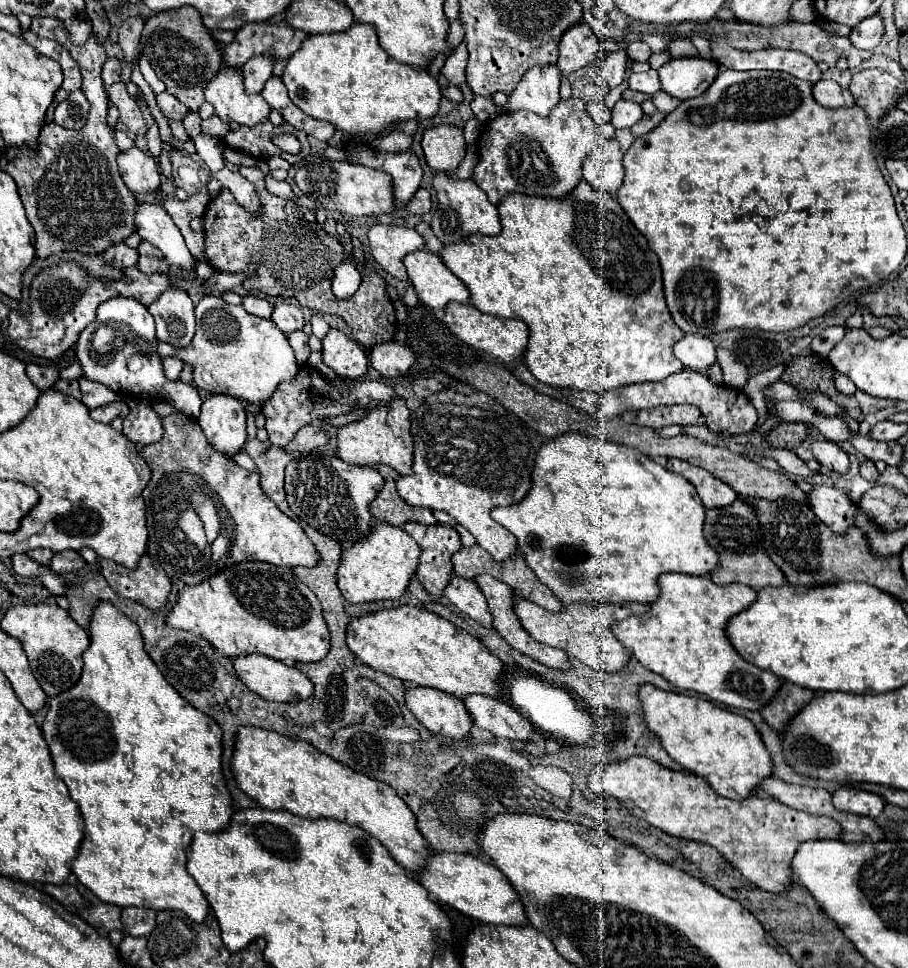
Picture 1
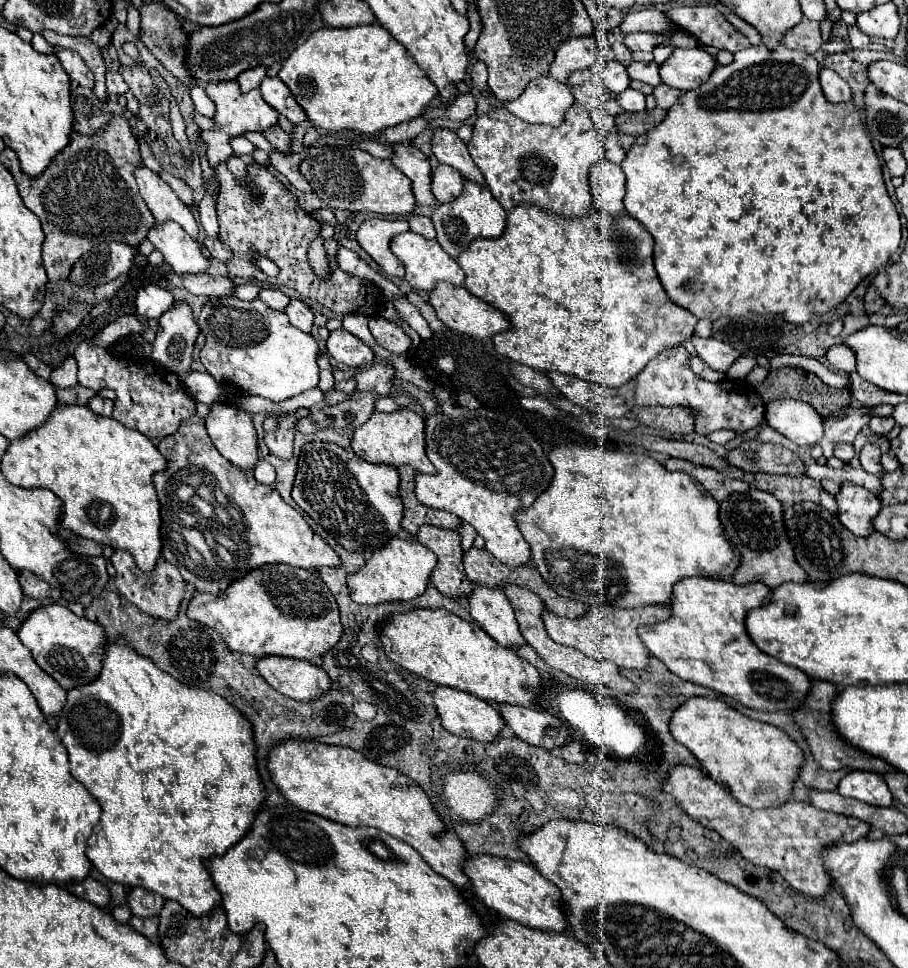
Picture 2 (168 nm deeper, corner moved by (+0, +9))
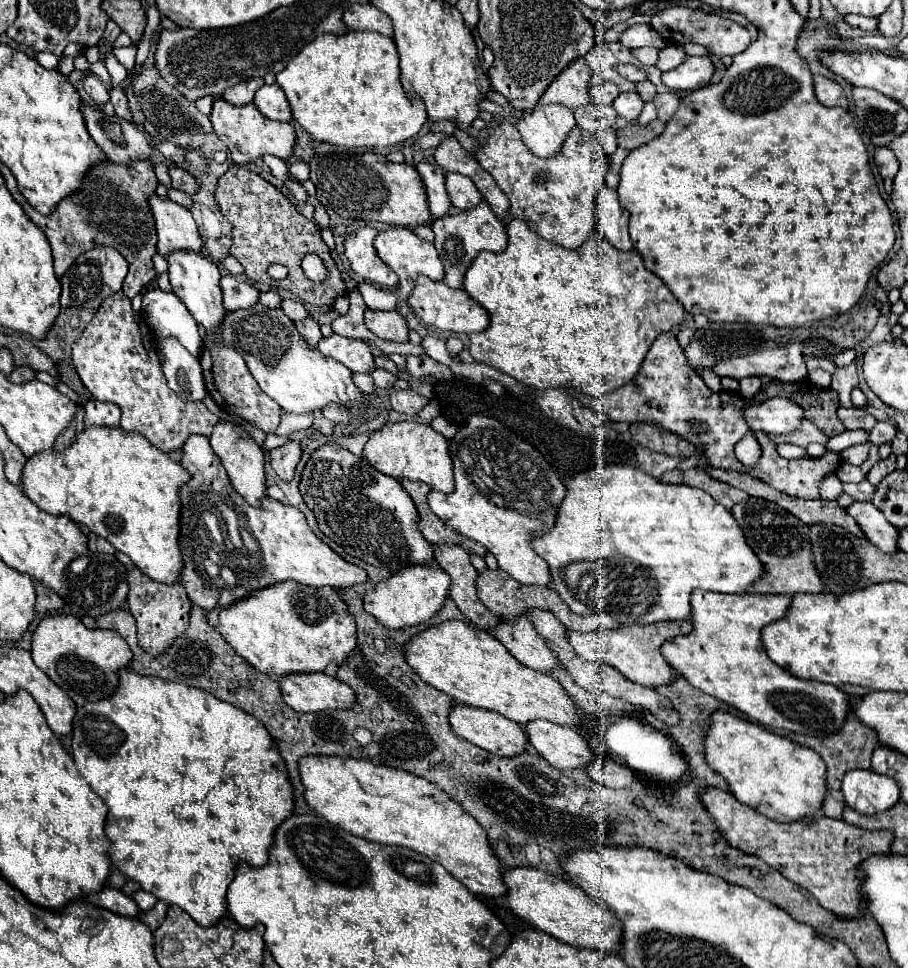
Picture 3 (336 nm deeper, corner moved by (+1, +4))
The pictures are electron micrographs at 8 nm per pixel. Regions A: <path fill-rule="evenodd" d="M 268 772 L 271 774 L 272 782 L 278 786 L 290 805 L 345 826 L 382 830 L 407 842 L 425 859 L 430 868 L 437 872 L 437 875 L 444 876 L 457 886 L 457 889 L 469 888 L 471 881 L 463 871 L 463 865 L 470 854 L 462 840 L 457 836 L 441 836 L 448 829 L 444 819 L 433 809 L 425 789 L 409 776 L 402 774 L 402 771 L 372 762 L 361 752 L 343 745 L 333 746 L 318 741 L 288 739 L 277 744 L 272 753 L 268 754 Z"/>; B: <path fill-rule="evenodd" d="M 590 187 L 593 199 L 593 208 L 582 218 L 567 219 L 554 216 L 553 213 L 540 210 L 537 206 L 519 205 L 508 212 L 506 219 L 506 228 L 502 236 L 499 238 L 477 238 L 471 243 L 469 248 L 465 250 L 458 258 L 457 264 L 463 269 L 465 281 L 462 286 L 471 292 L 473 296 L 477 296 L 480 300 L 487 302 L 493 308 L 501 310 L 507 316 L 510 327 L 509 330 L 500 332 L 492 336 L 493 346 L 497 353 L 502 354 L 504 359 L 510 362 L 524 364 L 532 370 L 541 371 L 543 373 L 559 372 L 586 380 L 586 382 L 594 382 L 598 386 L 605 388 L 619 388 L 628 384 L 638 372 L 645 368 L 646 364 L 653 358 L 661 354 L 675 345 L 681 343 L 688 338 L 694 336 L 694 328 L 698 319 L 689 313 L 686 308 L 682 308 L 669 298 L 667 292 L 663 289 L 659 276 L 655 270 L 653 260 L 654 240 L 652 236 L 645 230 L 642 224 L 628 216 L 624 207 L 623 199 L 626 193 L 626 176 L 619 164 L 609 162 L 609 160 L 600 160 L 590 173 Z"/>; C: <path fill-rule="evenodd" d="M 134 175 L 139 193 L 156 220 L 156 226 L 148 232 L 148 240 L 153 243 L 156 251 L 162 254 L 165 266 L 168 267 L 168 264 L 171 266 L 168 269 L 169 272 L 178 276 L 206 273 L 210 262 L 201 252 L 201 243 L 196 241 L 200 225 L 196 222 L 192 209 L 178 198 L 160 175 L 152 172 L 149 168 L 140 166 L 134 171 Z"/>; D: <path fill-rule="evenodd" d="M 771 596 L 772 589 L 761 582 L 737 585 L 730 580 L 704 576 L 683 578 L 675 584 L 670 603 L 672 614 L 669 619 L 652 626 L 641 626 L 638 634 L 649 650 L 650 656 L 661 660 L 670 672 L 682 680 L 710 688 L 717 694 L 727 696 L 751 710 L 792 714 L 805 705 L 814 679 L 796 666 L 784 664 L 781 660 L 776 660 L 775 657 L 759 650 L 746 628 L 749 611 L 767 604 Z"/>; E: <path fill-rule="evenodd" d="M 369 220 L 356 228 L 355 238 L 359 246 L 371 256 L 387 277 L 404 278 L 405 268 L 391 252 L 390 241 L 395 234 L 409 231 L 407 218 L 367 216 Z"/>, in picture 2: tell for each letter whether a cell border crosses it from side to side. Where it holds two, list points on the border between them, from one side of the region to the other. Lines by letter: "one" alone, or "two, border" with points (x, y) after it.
A: one
B: two, border (593, 207), (610, 215), (622, 215), (625, 213)
C: two, border (156, 225), (162, 225), (165, 222), (178, 223), (195, 239)
D: one
E: one

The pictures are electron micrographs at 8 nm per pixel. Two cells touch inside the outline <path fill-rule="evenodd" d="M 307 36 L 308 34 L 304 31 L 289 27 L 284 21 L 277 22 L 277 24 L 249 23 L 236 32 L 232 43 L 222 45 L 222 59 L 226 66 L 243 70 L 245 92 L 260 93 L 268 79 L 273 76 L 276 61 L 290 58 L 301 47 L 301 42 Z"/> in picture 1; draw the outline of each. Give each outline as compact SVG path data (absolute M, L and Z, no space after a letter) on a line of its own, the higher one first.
M284 21L277 24L249 23L236 32L232 43L222 45L222 59L226 66L236 68L261 54L268 54L276 61L288 59L307 36L304 31L289 27Z
M268 54L251 57L244 65L243 70L245 92L248 94L260 93L269 78L273 76L276 59Z

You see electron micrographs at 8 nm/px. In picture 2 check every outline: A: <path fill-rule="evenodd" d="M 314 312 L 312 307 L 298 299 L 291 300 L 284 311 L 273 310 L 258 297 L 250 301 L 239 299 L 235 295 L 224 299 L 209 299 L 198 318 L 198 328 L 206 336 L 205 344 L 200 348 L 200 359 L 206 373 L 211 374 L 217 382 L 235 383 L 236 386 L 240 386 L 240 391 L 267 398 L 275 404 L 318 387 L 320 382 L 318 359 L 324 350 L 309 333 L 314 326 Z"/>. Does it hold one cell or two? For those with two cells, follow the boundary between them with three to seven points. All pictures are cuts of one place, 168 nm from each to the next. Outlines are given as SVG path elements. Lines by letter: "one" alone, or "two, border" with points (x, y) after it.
A: two, border (284, 310), (284, 313), (293, 325), (308, 333)

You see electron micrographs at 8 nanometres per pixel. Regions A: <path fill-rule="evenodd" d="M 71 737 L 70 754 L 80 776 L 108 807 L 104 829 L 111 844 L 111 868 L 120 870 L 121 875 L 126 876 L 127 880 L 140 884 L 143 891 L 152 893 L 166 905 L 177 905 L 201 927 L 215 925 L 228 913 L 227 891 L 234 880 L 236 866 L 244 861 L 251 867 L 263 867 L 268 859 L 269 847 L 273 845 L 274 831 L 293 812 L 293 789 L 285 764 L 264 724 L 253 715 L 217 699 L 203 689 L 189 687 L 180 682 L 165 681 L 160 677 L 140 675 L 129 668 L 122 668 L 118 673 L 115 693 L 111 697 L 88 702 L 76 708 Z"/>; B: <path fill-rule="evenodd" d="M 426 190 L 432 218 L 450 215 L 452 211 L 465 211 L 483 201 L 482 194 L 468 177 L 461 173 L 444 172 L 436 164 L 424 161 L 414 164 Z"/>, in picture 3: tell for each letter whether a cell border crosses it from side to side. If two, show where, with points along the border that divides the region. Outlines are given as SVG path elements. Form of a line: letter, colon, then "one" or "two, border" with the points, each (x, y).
A: one
B: two, border (445, 172), (445, 191), (452, 210)

